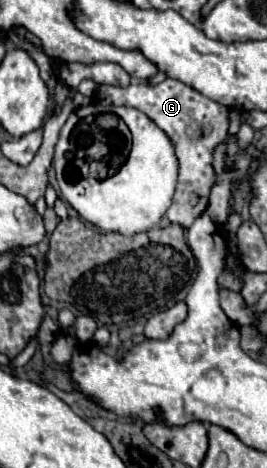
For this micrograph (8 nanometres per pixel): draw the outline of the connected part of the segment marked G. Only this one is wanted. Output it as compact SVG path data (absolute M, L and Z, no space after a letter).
M166 78L160 84L132 82L124 88L102 84L96 90L96 100L104 106L138 108L172 138L176 146L176 156L180 160L180 176L166 218L188 228L208 206L208 196L212 188L212 150L216 142L220 142L220 138L226 138L228 134L228 108L172 78Z

